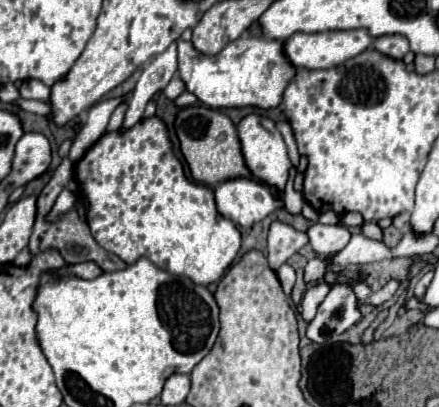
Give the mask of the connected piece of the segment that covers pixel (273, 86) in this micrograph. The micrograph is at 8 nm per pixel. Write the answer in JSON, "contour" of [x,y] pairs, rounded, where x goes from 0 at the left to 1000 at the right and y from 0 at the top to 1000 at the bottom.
{"contour":[[[549,91],[522,106],[494,135],[458,135],[431,101],[403,101],[408,111],[408,189],[421,204],[421,219],[440,229],[462,258],[481,268],[517,263],[631,263],[645,243],[645,224],[658,194],[672,184],[667,160],[649,145],[631,96],[595,91]]]}

